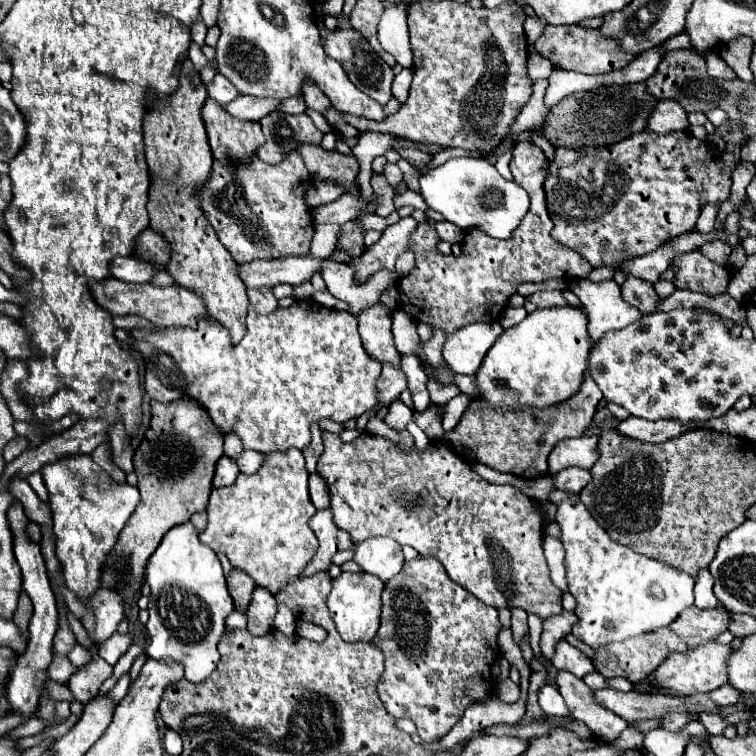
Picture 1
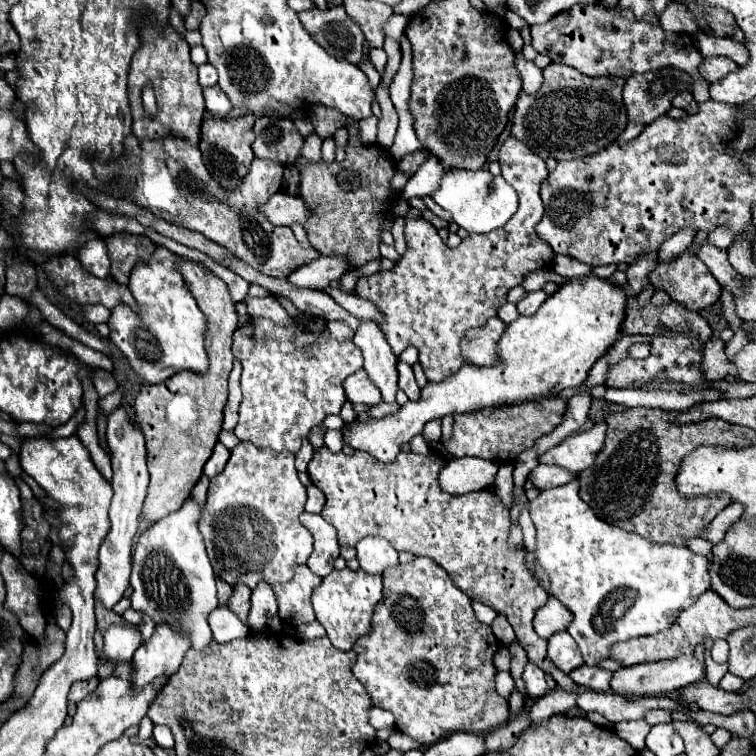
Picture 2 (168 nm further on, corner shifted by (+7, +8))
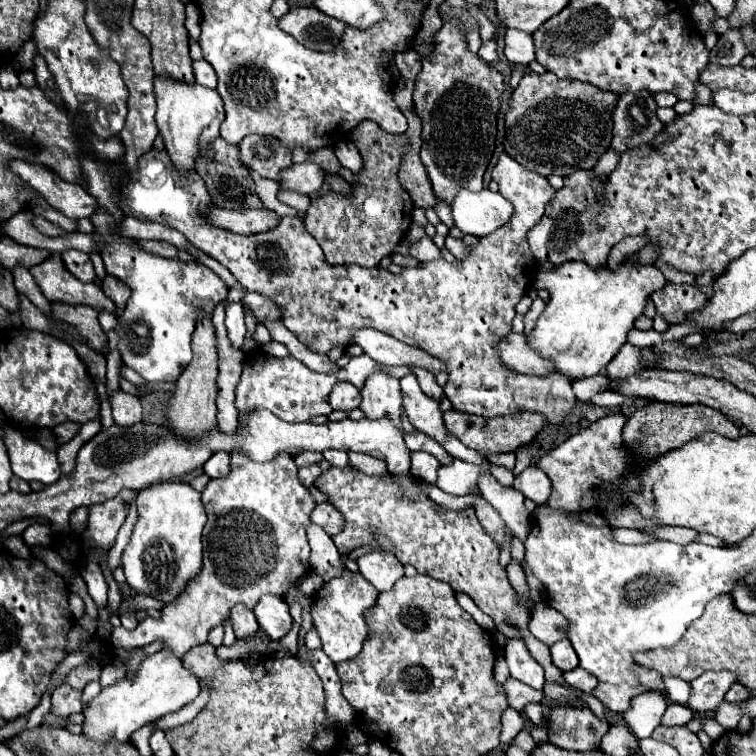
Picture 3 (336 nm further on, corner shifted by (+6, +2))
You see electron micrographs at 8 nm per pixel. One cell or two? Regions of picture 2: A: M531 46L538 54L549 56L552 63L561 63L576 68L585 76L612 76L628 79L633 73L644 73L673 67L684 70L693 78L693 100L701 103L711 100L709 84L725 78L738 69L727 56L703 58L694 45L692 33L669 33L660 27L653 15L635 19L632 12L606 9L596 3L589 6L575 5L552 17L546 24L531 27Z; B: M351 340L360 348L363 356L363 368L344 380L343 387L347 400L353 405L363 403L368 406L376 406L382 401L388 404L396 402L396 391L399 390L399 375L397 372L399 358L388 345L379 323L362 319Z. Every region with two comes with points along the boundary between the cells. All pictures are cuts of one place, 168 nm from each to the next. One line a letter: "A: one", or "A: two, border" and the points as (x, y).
A: two, border (703, 58), (698, 64), (697, 72), (709, 83)
B: two, border (363, 368), (379, 390), (380, 397), (383, 400)

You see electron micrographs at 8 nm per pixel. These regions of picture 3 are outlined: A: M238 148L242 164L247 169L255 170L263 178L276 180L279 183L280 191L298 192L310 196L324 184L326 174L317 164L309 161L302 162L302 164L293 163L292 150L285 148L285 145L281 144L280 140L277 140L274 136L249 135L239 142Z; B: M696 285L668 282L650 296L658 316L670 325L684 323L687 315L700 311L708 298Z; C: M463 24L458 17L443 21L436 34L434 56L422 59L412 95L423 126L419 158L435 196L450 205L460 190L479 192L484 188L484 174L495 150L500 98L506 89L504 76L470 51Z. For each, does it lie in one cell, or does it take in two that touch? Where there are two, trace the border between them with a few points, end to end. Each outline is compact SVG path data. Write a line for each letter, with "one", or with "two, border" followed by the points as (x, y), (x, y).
A: two, border (293, 163), (279, 174), (277, 181)
B: one
C: one

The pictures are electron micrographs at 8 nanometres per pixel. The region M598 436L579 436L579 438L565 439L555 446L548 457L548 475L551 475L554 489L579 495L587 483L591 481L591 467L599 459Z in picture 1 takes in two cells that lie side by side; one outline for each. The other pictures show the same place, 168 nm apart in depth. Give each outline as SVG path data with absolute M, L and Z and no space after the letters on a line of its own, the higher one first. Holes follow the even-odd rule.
M588 435L559 442L549 454L548 475L570 467L590 470L599 459L598 443L598 436Z
M570 467L552 474L554 489L579 495L587 483L591 481L591 471L583 468Z

